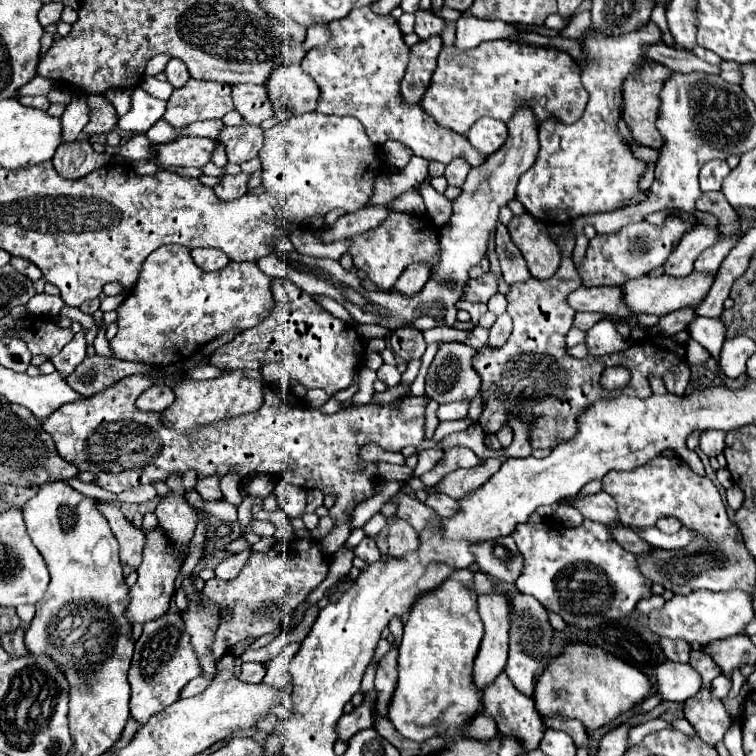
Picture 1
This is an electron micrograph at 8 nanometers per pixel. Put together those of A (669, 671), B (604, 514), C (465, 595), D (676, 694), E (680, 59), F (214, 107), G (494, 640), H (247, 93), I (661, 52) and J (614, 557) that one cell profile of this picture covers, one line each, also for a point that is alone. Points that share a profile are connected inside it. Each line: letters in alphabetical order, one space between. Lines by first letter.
A D
B
C
E I
F
G
H
J

